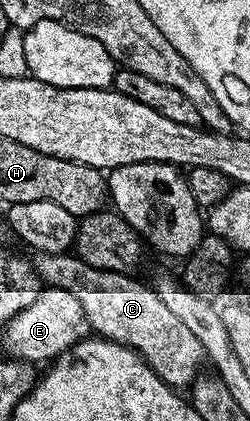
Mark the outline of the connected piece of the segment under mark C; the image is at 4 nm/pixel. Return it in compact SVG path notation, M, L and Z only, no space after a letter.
M69 252L38 253L35 258L32 264L47 286L67 289L80 299L82 313L97 336L133 349L166 385L186 387L197 377L204 365L200 339L196 339L196 335L192 335L192 331L188 331L188 327L184 327L184 323L180 323L180 319L176 319L164 303L160 303L149 284L141 285L126 273L113 273L111 269L85 265L77 255Z

